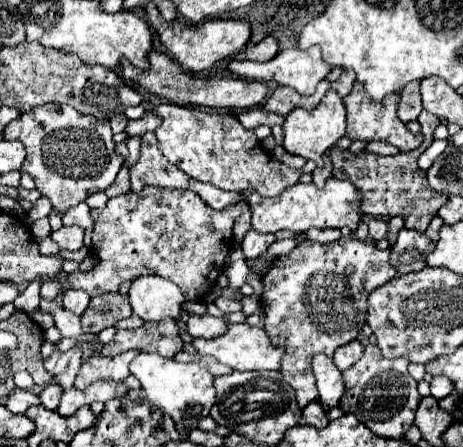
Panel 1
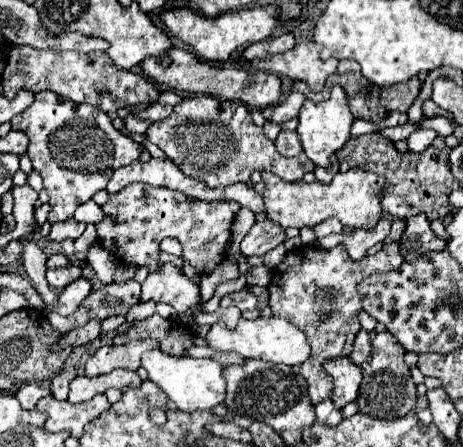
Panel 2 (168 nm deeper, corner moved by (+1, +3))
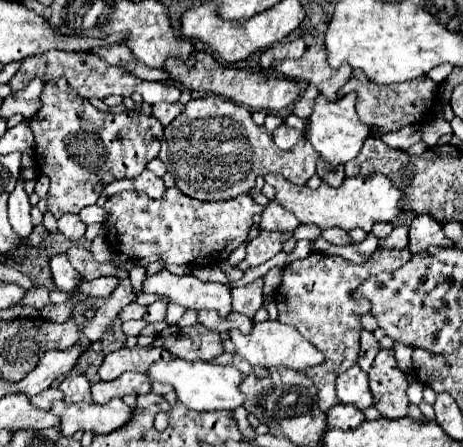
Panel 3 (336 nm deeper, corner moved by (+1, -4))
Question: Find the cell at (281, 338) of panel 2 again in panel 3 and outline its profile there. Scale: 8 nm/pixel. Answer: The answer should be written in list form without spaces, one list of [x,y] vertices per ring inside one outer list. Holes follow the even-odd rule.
[[[278,321],[254,323],[254,329],[252,329],[250,335],[244,335],[238,329],[232,329],[230,339],[236,345],[236,353],[242,355],[250,365],[288,367],[288,369],[294,369],[294,371],[304,371],[308,367],[324,363],[324,355],[312,343],[308,343],[292,325],[284,325],[284,323],[278,323]]]

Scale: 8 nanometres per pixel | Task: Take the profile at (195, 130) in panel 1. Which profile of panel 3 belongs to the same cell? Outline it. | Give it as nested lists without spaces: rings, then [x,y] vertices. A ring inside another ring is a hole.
[[[214,95],[188,101],[186,109],[164,127],[158,157],[176,179],[176,187],[184,195],[200,201],[226,201],[248,193],[254,187],[256,177],[268,173],[280,173],[294,185],[306,185],[306,181],[316,173],[318,161],[308,139],[302,137],[292,151],[280,151],[266,127],[252,121],[246,107]]]

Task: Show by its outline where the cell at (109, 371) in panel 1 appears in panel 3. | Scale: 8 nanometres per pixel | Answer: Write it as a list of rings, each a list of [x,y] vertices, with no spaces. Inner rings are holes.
[[[122,347],[104,357],[104,363],[98,373],[102,381],[112,381],[126,371],[146,373],[148,367],[160,359],[172,359],[172,355],[162,347]]]

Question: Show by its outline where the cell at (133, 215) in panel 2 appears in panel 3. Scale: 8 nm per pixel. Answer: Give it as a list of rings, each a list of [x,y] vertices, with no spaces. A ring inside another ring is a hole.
[[[170,187],[160,199],[150,199],[136,191],[116,193],[108,197],[104,209],[110,213],[104,221],[106,239],[118,253],[128,255],[130,259],[158,255],[164,263],[218,265],[230,255],[232,247],[236,249],[248,239],[252,217],[264,211],[264,205],[258,205],[248,195],[238,195],[230,201],[204,203]]]

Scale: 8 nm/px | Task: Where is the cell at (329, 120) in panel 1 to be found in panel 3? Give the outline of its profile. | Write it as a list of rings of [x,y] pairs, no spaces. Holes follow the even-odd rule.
[[[348,93],[346,97],[334,101],[334,103],[324,99],[324,95],[320,95],[316,99],[314,113],[310,115],[308,139],[310,139],[312,147],[320,153],[320,157],[324,157],[332,167],[352,161],[360,153],[364,139],[368,135],[370,135],[370,127],[360,123],[360,119],[356,115],[356,93]]]

